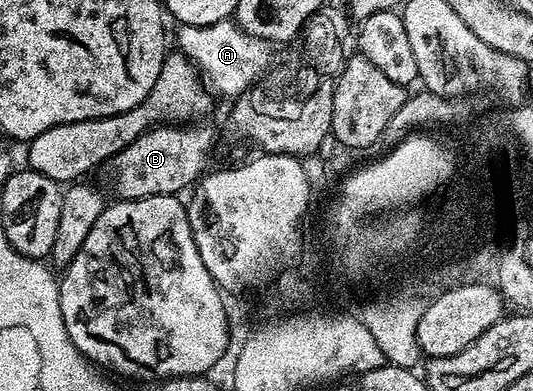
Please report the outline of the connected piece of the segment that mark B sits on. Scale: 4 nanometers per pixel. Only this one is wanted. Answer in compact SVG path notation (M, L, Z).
M154 125L148 131L143 132L127 149L123 149L111 160L113 167L113 191L118 200L142 199L155 195L182 194L181 190L192 188L202 178L206 170L205 162L213 151L213 131L209 127L197 127L201 125Z

